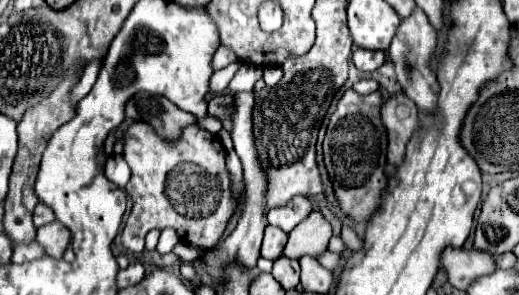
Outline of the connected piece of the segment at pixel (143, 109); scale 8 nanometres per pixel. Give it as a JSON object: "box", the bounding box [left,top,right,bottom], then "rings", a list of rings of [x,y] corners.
{"box":[126,93,198,143],"rings":[[[138,93],[138,105],[136,97],[128,101],[126,105],[126,117],[132,121],[144,121],[152,125],[152,129],[164,137],[166,141],[176,143],[184,129],[190,125],[198,125],[198,119],[192,113],[186,113],[178,109],[174,103],[170,103],[166,97],[150,95],[150,93]]]}

